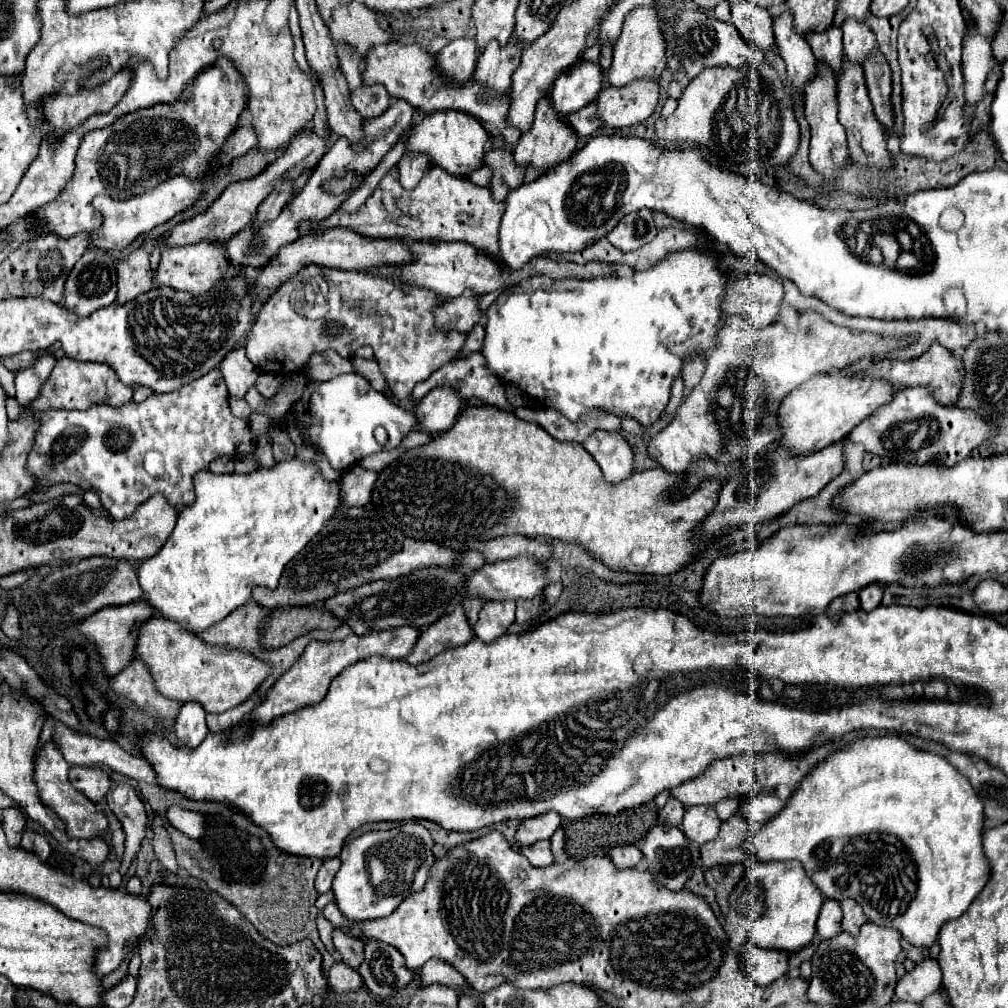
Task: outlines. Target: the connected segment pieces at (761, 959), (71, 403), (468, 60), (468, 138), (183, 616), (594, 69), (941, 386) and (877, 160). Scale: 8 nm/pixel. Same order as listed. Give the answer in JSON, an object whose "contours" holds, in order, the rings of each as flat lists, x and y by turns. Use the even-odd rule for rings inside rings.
{"contours":[[[747,942,739,952,741,952,747,972,761,986,775,982,787,972,789,952,777,952,773,948,757,948,753,942]],[[61,358,55,362,53,372,47,380,47,384,43,386,41,396,31,402,29,406,33,406,33,412,43,412,49,408,77,408,77,410,85,410,93,404,109,404,109,406,123,406,131,400,133,396,133,386,123,386,117,380,117,374,113,372,113,368,109,368,109,364,93,364,93,362,77,362,73,358]],[[471,34,451,40,439,54,437,66,455,84,465,84,471,78,477,60,477,42]],[[437,110,423,116,423,122,415,126,413,136,407,140,407,150,427,152,435,166,441,166,443,170,455,176,469,176,473,170,483,166,487,142,489,142,489,134,475,116,457,110]],[[299,458,277,462,271,468,257,468,247,474,217,476,203,470,195,476,195,494,195,502,181,510,163,548,137,568,143,600,147,600,157,614,175,620,191,632,203,632,233,610,245,606,255,586,275,590,285,564,289,564,343,506,339,480,325,480,317,464]],[[579,60,569,70,565,70,553,84,551,98,559,116,581,110,597,98,605,82,603,68,589,60]],[[933,342,929,346,929,350,913,360,879,360,873,364,873,368,859,372,861,376,875,376,875,378,885,378,891,380,895,386,931,386,935,390,937,400,941,400,943,404,955,404,959,400,961,394,961,384,965,378,965,368,961,364,959,358,953,356,953,352,949,352,945,346,941,346,939,342]],[[845,58,845,68,841,70,841,76,837,76,837,98,839,98,839,122,847,130,847,140,849,140,849,154,857,164,875,164,879,168,889,168,891,164,891,154,885,146,885,130,877,122,873,104,867,94,865,78,863,78,863,68,859,64,853,64]]]}

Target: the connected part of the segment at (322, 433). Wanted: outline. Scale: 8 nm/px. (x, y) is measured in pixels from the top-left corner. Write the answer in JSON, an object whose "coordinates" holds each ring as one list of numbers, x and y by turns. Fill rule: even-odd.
{"coordinates":[[341,374,329,382,309,382,305,390,309,394,309,400,303,398,295,402,293,412,297,414,293,426,301,430,305,442,317,446,337,470,349,470,369,454,397,448,401,440,417,428,417,416,411,410,403,410,385,394,373,390,359,374],[305,418,311,422,307,424],[379,428,385,430,383,442,379,442,375,436]]}

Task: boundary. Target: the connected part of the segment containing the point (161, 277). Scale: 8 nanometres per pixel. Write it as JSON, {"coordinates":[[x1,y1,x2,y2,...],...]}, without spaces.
{"coordinates":[[197,242,191,246,179,246,169,248,161,254,161,262,153,274,155,282,163,286,171,286,175,290,187,290,193,296,205,294,217,280,225,278,231,264,225,258,225,250,221,244,209,244,209,242]]}

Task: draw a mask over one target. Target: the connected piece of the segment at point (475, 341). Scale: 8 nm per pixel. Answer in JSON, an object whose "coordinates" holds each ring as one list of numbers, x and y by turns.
{"coordinates":[[477,324,469,334,467,334,467,342,463,346,463,350,459,352,459,356,467,356,471,352,479,352,483,348,483,340,485,340,485,328,483,324]]}

